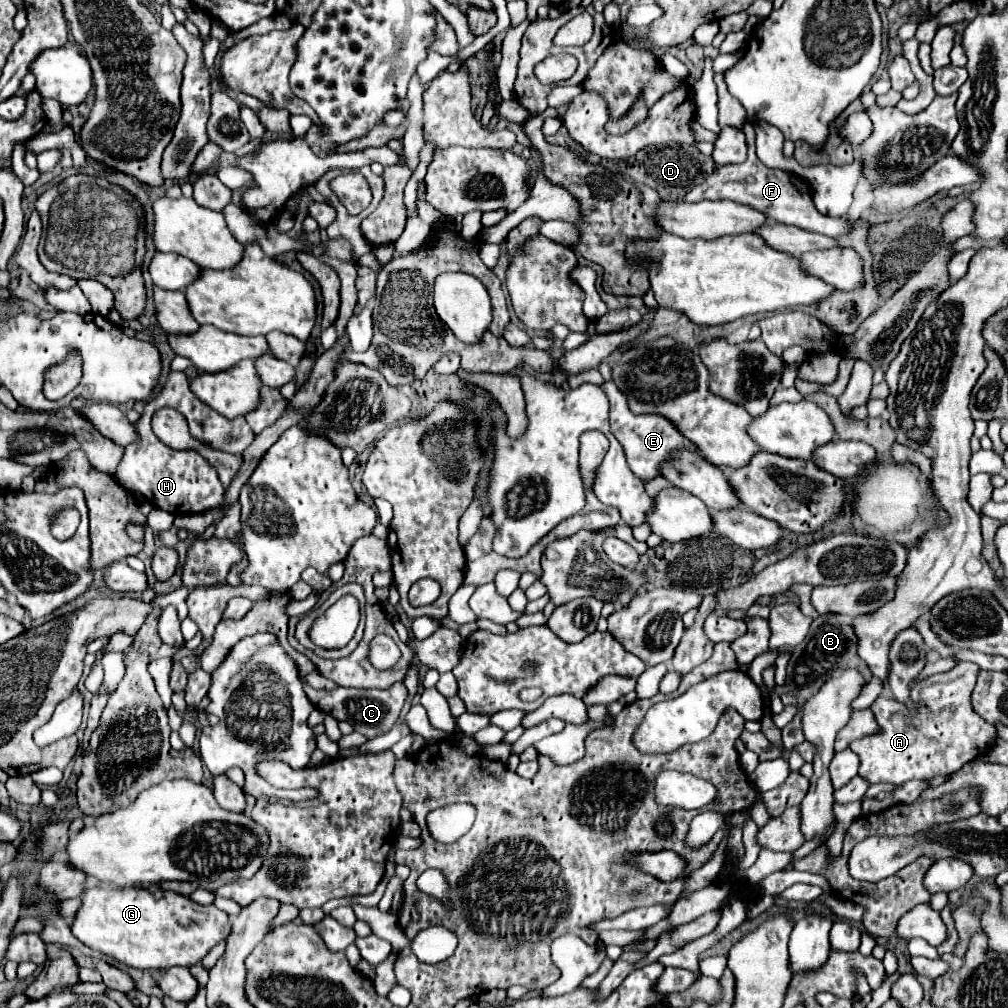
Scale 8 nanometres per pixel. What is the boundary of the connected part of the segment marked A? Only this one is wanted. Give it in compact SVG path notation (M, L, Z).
M957 663L953 667L953 673L955 671L963 673L963 677L949 685L929 685L919 689L919 709L913 717L907 711L907 705L895 699L879 697L871 705L881 731L851 743L851 751L861 759L859 777L869 781L869 785L899 785L911 779L931 779L955 773L965 763L983 757L989 751L995 741L995 727L987 725L987 721L983 721L983 717L979 717L971 707L971 691L979 667L975 663Z

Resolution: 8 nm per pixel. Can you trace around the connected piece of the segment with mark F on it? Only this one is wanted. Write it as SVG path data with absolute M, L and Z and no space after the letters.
M745 121L743 131L747 135L747 147L749 147L747 159L737 165L719 167L719 175L709 177L709 183L701 185L701 191L697 191L699 193L697 199L725 199L727 195L729 201L749 205L777 223L795 225L799 229L815 229L815 233L827 233L831 237L843 237L853 231L855 221L849 221L847 217L829 217L815 209L811 187L805 179L781 169L765 167L759 161L759 157L755 155L755 127L751 125L751 121Z

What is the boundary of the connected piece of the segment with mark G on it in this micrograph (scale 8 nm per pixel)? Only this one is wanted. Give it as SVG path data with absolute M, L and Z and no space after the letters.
M101 887L87 889L83 893L83 905L77 911L77 917L71 925L73 935L83 941L87 947L105 953L125 965L147 971L165 971L171 967L193 967L219 943L227 941L231 935L229 915L219 911L215 905L199 905L189 897L183 897L175 891L145 891L145 889L125 889L125 891L107 891Z

